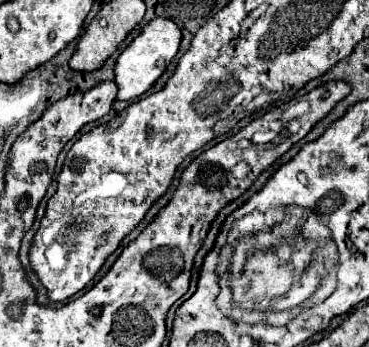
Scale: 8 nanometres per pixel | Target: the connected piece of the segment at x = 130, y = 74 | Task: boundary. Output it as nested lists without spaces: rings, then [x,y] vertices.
[[[163,17],[149,21],[143,27],[141,35],[135,37],[133,43],[117,59],[115,65],[115,83],[119,87],[117,99],[137,99],[143,93],[147,93],[155,85],[155,81],[163,75],[167,65],[173,61],[173,57],[179,51],[179,45],[181,45],[181,29],[177,27],[177,23]]]

